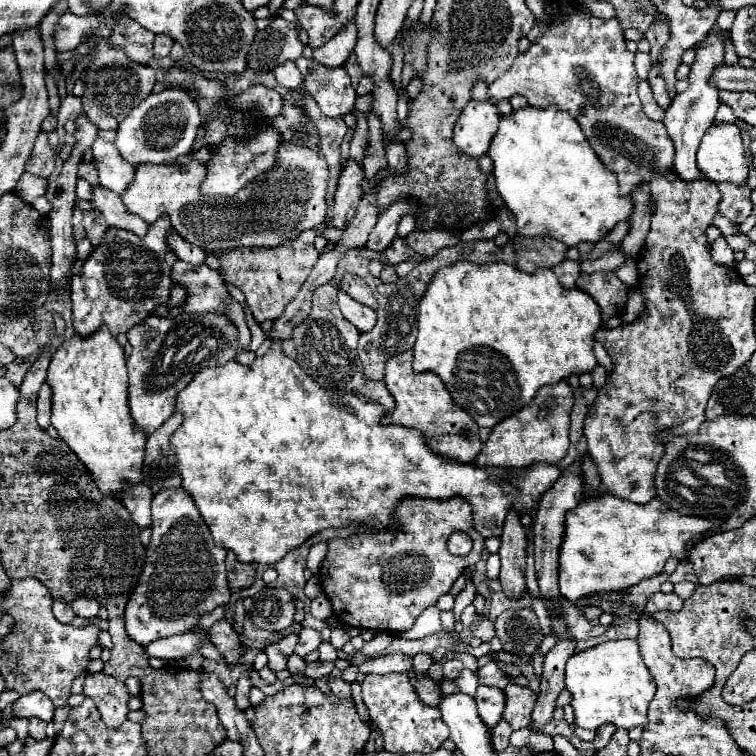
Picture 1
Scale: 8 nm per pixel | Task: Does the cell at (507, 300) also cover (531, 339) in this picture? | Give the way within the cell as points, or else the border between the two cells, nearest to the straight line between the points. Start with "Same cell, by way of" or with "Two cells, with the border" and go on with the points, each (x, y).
Same cell, by way of (515, 325)

